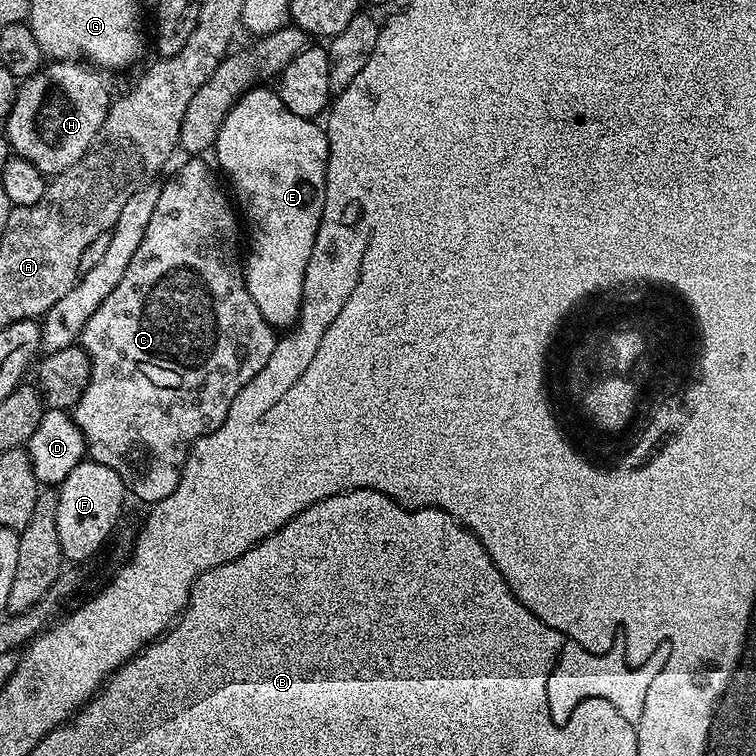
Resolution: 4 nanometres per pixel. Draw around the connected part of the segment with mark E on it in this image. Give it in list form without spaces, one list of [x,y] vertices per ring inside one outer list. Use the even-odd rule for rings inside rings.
[[[257,86],[241,96],[228,114],[225,121],[222,122],[221,132],[217,136],[216,145],[214,147],[214,155],[220,163],[219,171],[228,175],[228,180],[232,183],[234,191],[240,195],[240,200],[245,204],[244,216],[248,219],[248,228],[246,236],[252,241],[246,244],[246,263],[243,265],[245,286],[248,288],[250,296],[258,306],[258,310],[262,310],[262,316],[266,318],[268,324],[277,330],[288,330],[295,325],[300,319],[300,304],[304,296],[304,279],[306,278],[306,266],[310,262],[310,254],[314,250],[314,242],[318,238],[318,226],[322,222],[322,210],[326,202],[326,170],[328,169],[328,134],[323,127],[316,125],[315,119],[307,116],[299,116],[298,114],[290,114],[290,110],[286,110],[286,106],[282,102],[279,91],[268,89],[268,86]]]

